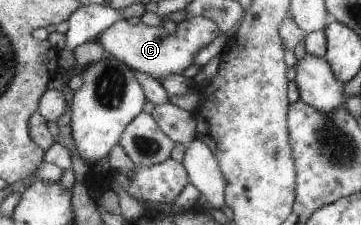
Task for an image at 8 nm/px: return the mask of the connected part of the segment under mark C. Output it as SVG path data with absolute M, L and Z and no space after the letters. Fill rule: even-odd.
M202 16L184 19L176 24L175 34L167 34L161 25L151 27L141 21L133 25L121 18L102 30L94 40L102 46L104 52L114 56L119 62L124 62L132 70L155 77L160 82L160 78L180 74L192 64L195 50L209 44L220 33L215 22Z

